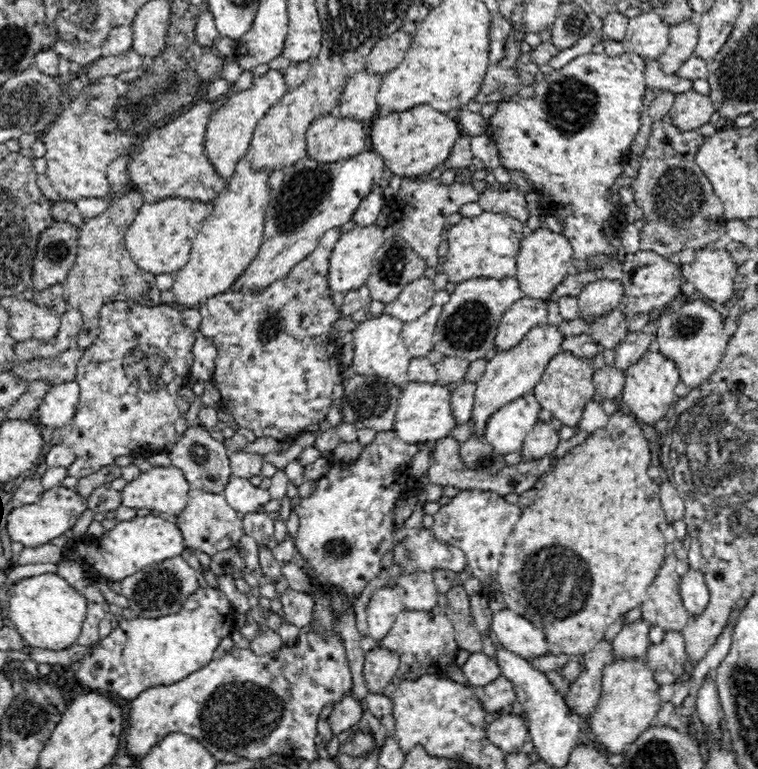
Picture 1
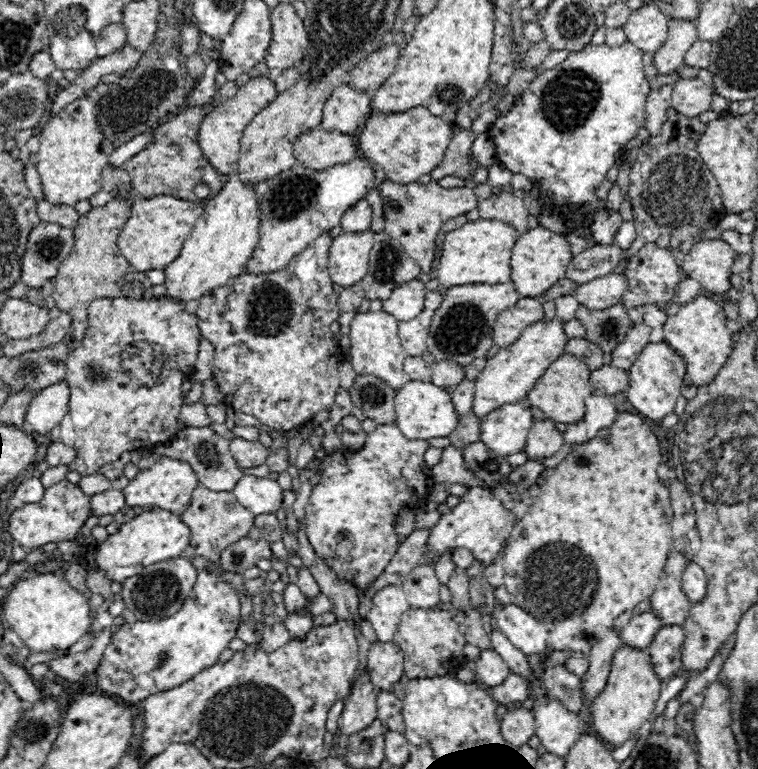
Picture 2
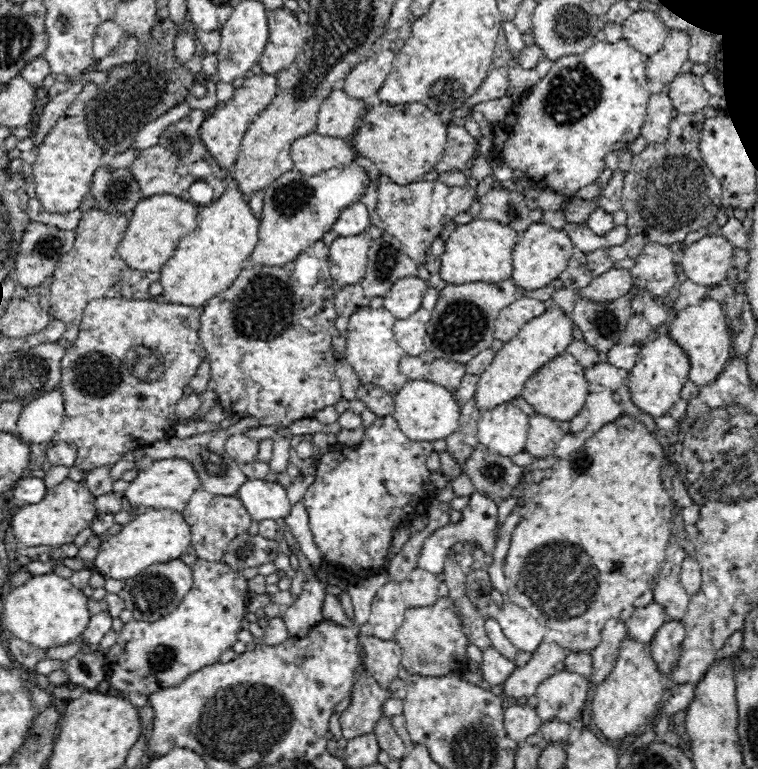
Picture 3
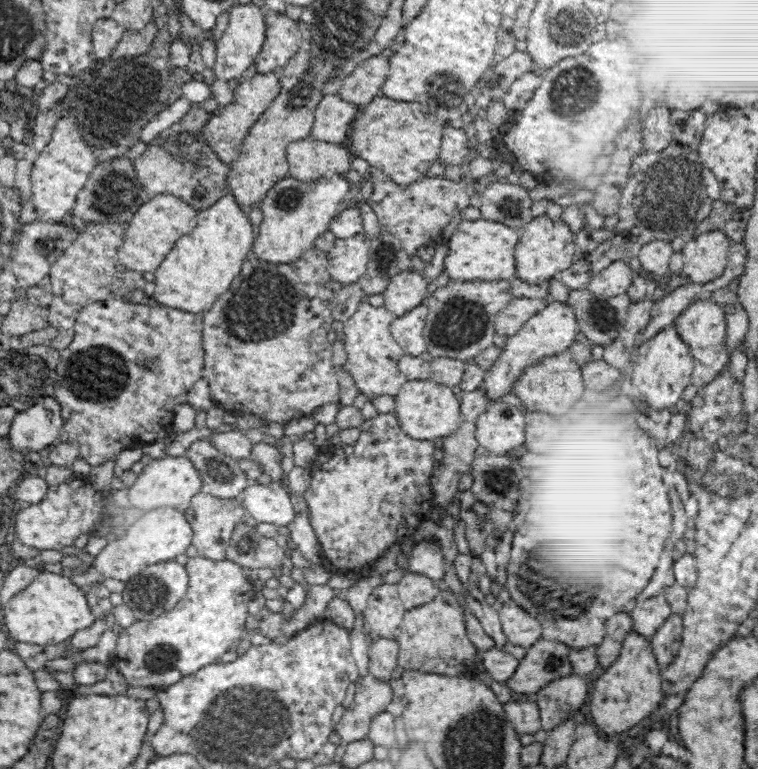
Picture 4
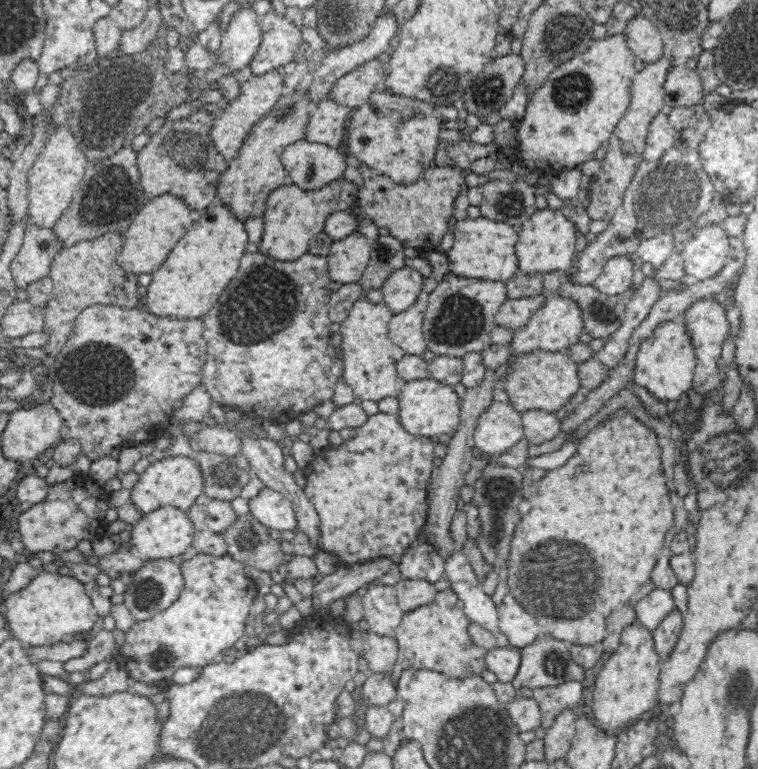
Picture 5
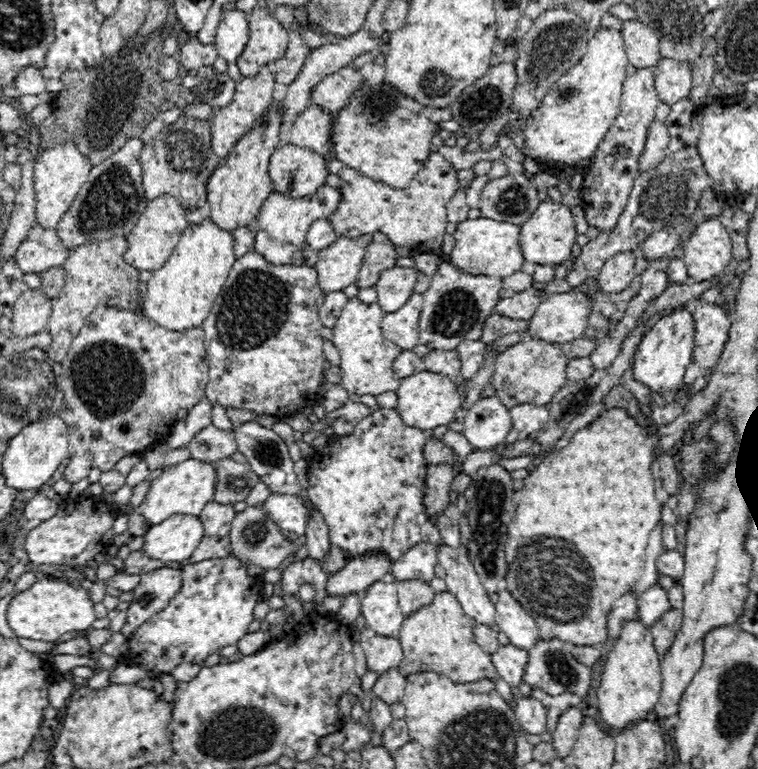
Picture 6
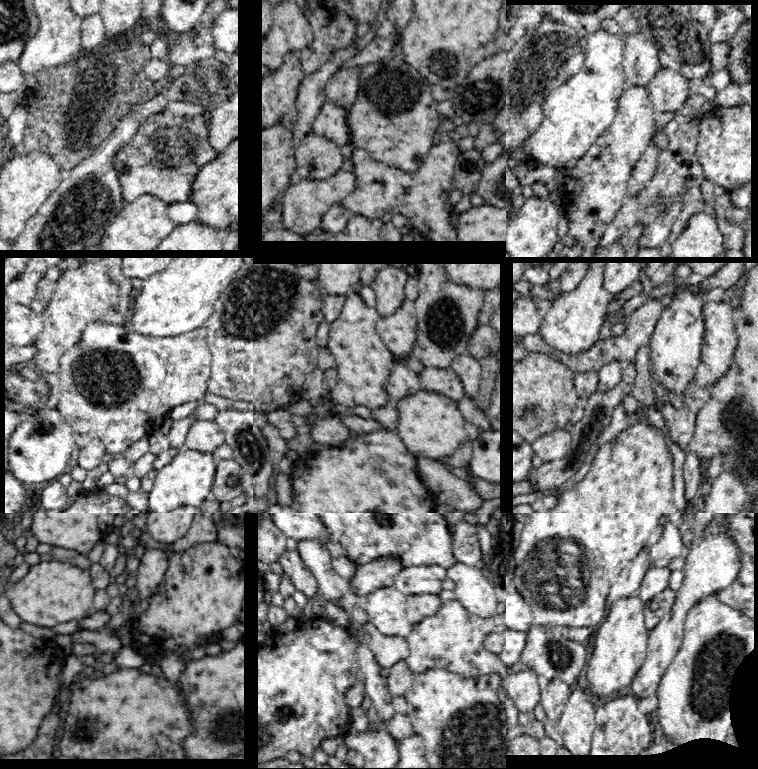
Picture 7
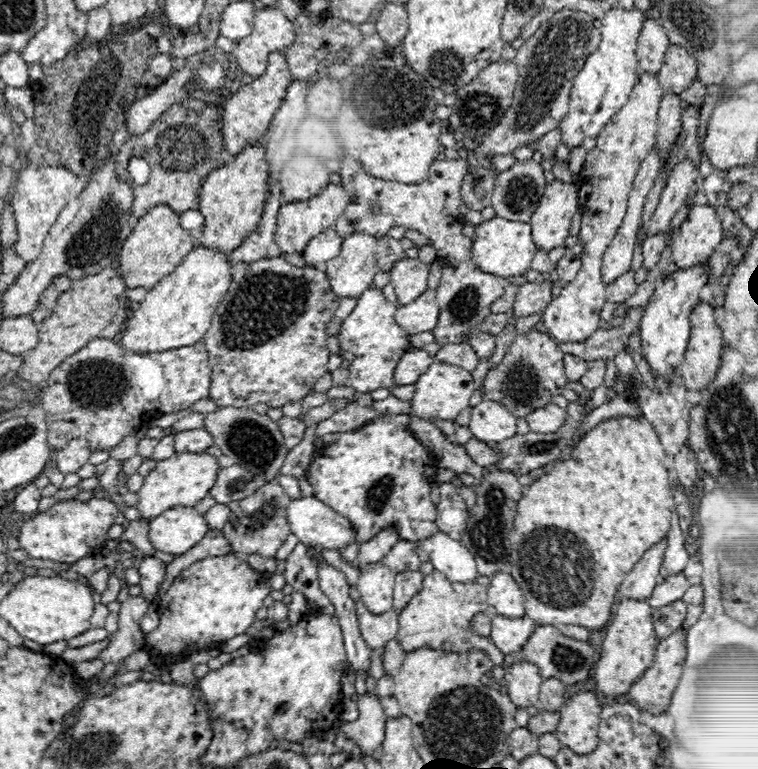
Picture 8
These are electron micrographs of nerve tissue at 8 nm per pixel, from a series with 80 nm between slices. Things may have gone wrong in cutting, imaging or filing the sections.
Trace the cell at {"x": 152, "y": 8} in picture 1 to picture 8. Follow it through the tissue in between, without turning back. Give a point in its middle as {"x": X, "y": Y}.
{"x": 125, "y": 2}

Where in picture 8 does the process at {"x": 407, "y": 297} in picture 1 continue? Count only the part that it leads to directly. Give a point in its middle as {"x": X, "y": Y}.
{"x": 409, "y": 276}

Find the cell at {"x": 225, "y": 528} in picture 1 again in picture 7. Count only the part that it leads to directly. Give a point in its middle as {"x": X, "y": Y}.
{"x": 203, "y": 529}

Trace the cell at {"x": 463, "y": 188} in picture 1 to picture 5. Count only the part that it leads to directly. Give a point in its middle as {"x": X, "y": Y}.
{"x": 418, "y": 214}

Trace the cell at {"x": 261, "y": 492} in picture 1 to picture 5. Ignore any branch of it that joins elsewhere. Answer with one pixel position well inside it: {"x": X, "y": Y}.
{"x": 272, "y": 509}

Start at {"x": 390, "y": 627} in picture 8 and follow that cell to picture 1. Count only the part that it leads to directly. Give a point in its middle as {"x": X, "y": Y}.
{"x": 381, "y": 665}

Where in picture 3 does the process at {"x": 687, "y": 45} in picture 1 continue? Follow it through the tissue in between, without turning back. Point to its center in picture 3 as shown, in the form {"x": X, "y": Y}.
{"x": 664, "y": 67}

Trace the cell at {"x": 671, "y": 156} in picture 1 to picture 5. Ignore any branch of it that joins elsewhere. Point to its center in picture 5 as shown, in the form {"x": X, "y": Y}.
{"x": 668, "y": 196}

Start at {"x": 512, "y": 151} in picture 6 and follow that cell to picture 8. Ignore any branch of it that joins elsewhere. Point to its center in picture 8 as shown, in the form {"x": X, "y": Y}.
{"x": 517, "y": 193}

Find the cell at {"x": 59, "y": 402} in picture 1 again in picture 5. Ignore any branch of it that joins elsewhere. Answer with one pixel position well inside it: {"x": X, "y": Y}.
{"x": 30, "y": 433}

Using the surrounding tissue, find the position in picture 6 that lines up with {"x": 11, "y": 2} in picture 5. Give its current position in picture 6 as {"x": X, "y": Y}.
{"x": 19, "y": 8}

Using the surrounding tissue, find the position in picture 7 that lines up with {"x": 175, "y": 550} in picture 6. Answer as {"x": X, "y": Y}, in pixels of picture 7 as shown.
{"x": 166, "y": 534}

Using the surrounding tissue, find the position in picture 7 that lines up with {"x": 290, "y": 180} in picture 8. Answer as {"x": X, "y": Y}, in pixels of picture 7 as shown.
{"x": 301, "y": 165}

